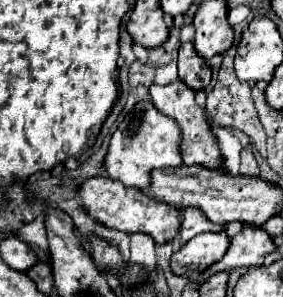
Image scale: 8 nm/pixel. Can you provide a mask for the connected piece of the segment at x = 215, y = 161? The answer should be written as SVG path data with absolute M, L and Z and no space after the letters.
M174 81L174 83L168 83L164 87L160 85L152 85L150 89L150 95L152 95L152 101L154 105L168 117L172 117L180 129L182 129L182 137L184 137L184 143L182 143L182 155L184 155L184 165L202 165L206 169L224 169L224 159L220 155L220 149L218 149L218 141L216 137L212 135L210 131L210 123L206 121L206 115L204 115L204 109L196 105L194 101L194 91L182 83L182 81Z

